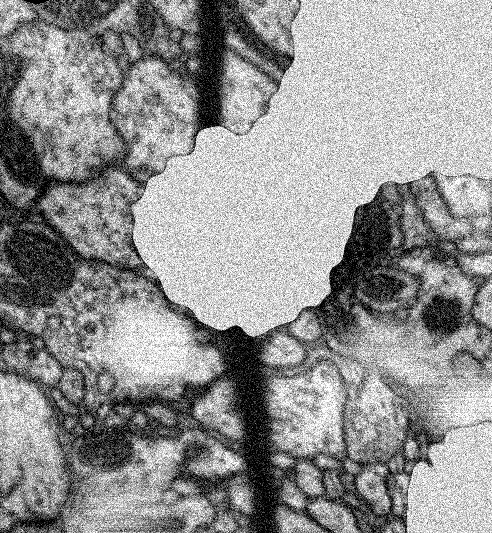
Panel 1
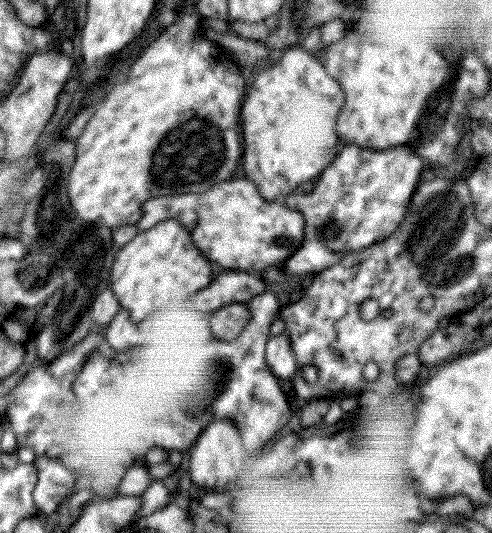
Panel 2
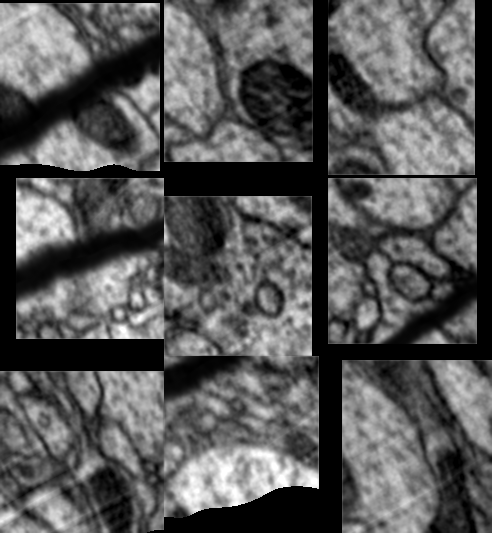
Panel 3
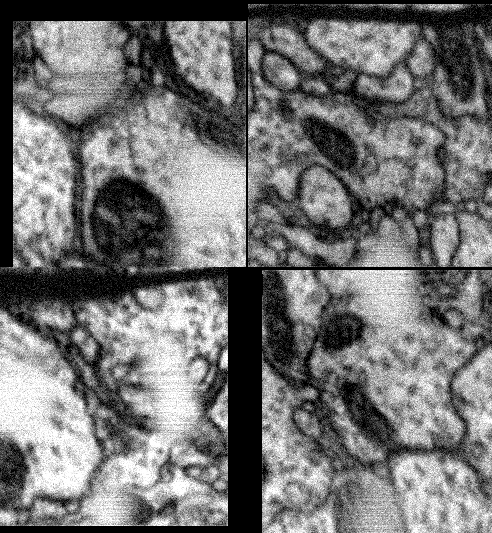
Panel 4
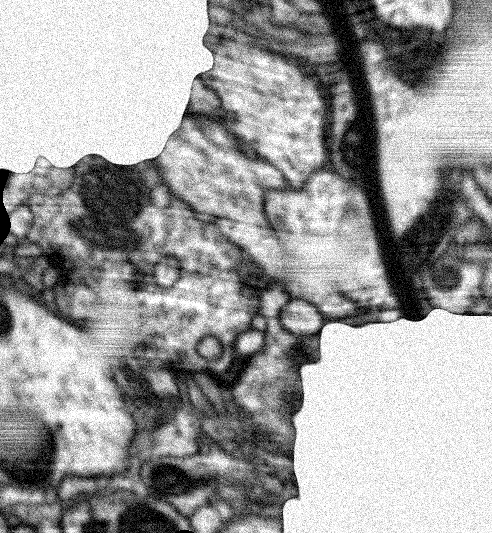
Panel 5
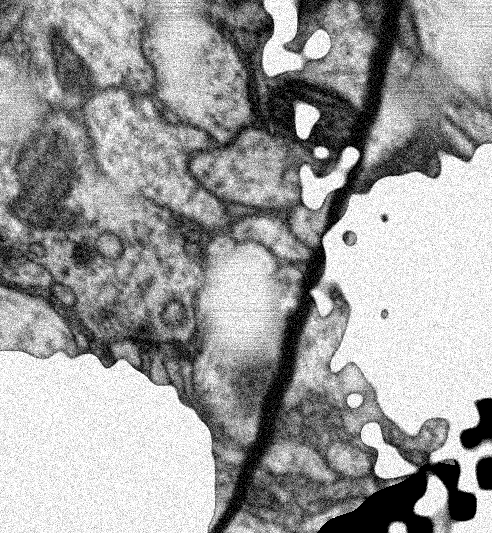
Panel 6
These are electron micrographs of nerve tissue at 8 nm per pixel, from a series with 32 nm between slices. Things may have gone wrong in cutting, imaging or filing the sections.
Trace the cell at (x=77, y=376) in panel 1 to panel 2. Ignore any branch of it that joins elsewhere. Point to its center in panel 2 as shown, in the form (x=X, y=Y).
(x=406, y=369)

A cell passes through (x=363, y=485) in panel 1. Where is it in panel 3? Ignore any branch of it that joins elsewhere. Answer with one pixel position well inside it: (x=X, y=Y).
(x=83, y=386)

